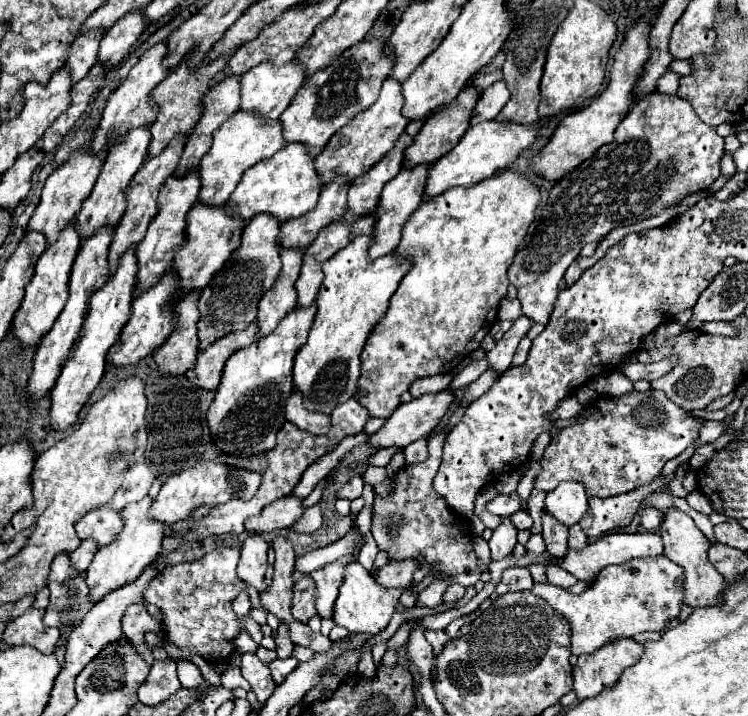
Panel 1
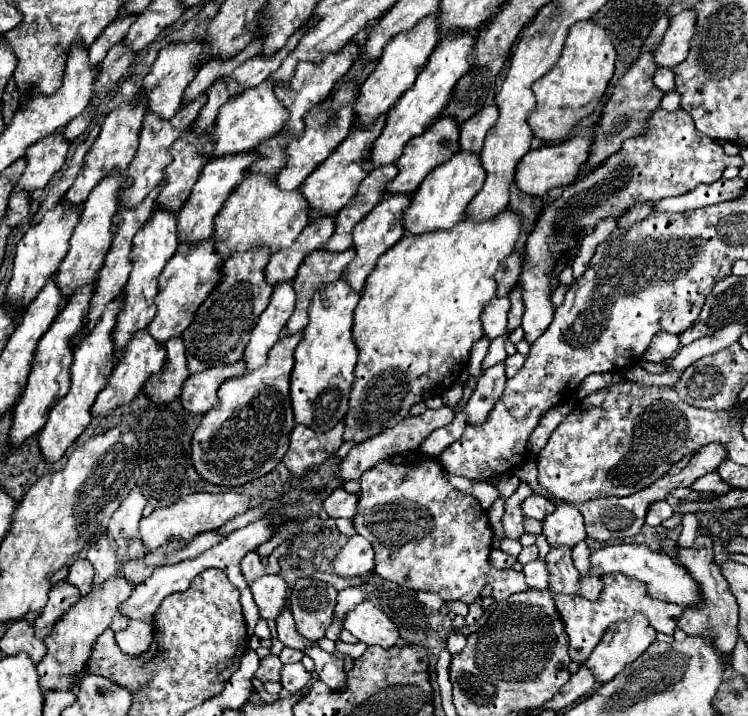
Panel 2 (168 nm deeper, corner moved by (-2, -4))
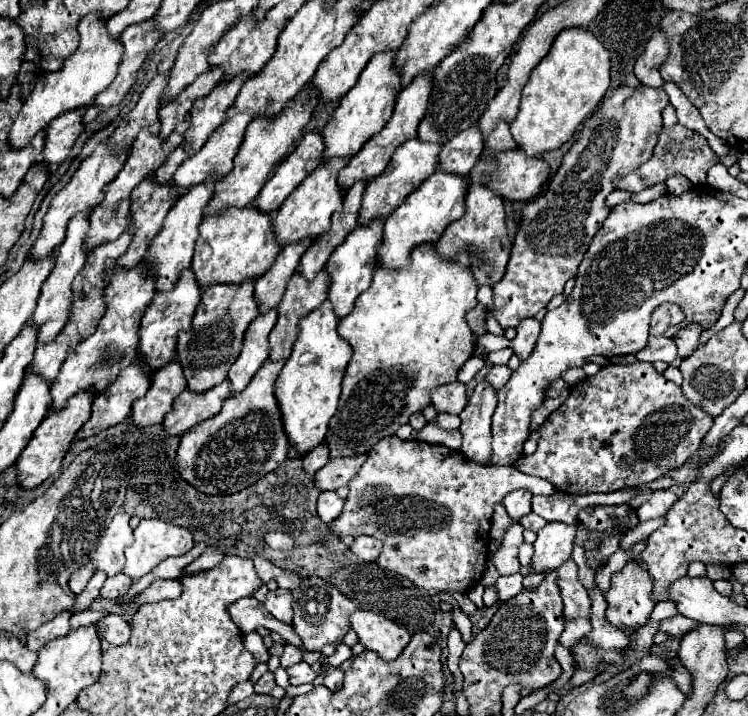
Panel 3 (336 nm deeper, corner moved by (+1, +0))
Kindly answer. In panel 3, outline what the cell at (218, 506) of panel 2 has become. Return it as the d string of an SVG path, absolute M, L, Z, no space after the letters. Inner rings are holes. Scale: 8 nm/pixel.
M159 518L141 520L135 528L135 542L125 548L125 568L133 580L151 572L161 560L181 556L193 548L193 532Z

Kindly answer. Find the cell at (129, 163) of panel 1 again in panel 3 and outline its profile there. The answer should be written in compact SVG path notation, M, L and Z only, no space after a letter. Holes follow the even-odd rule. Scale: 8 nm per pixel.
M81 212L75 218L71 218L69 228L67 228L67 236L65 236L63 244L59 246L55 268L51 270L49 278L45 280L45 284L41 288L41 296L39 296L35 314L31 318L33 324L37 324L37 328L39 328L39 334L37 334L39 342L51 342L61 332L61 328L65 326L65 322L69 318L69 310L71 310L73 300L75 300L73 280L83 270L85 260L87 260L87 250L85 250L85 236L87 236L87 232L89 232L89 212Z

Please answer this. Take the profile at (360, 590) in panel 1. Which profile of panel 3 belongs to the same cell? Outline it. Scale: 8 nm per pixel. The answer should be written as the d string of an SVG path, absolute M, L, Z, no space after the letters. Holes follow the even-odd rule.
M357 610L349 620L365 650L373 650L385 660L395 660L411 638L403 626L371 610Z

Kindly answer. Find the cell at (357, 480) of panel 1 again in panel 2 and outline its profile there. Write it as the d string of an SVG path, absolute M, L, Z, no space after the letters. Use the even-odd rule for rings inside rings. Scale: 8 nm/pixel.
M336 488L326 500L324 510L332 518L354 518L358 496L348 494L344 488Z

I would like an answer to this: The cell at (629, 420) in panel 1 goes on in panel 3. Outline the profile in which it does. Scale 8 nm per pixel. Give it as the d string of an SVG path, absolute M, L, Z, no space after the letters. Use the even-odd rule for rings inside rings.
M635 362L629 366L609 364L595 376L571 388L569 398L545 420L537 452L519 458L517 470L549 480L555 490L569 494L615 492L627 486L641 486L679 468L695 454L703 436L713 426L713 418L691 404L681 388L665 380L651 364Z

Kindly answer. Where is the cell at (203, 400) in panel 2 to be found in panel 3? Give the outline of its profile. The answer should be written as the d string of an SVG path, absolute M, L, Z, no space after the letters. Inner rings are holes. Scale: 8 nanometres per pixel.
M223 380L221 384L201 394L191 394L185 388L173 404L173 412L169 412L163 420L167 434L185 434L191 426L199 424L205 418L215 416L221 410L223 400L229 396L231 396L229 380Z

